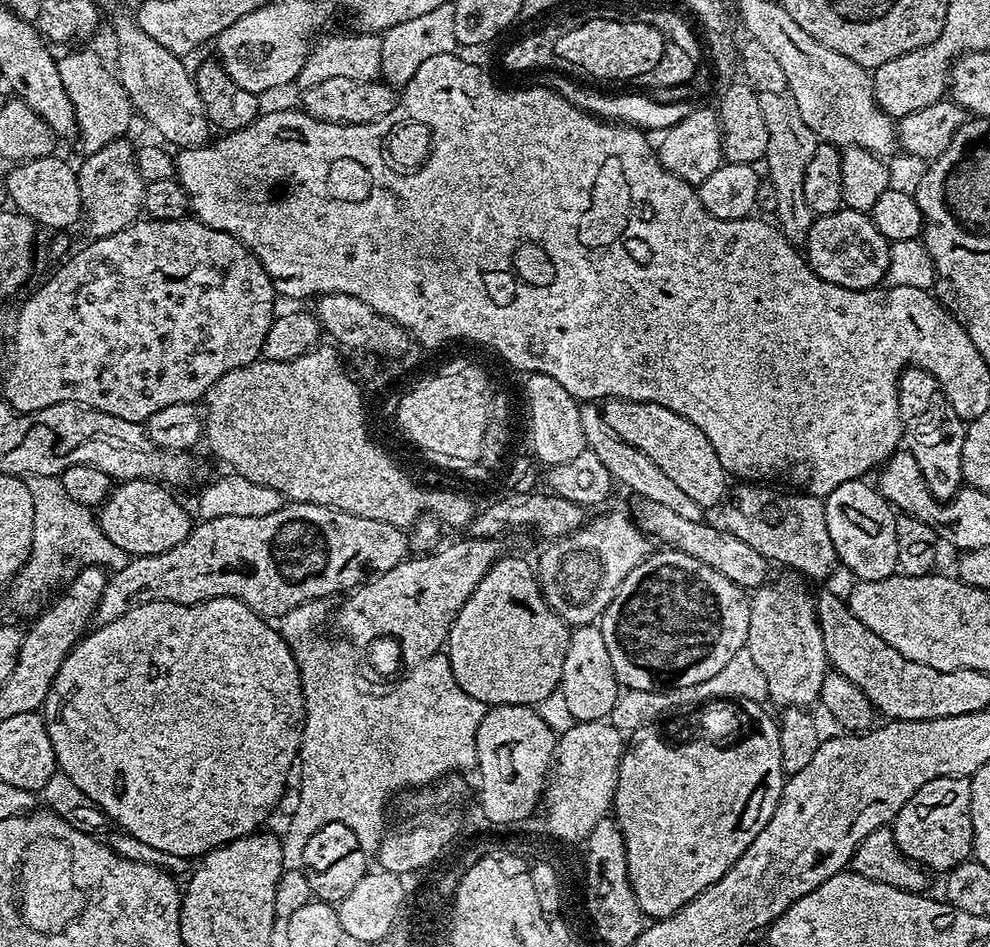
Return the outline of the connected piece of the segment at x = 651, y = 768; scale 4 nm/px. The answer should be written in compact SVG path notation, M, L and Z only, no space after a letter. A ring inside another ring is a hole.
M775 723L766 726L764 737L748 740L748 744L740 744L740 748L728 748L728 752L723 752L721 748L706 751L702 747L694 747L693 750L686 752L674 751L667 749L666 745L662 743L659 731L652 731L647 734L637 735L633 739L637 740L633 744L631 741L625 747L624 757L620 759L620 769L618 770L614 819L624 835L624 845L627 848L628 873L630 874L632 889L638 898L638 906L644 911L645 917L657 921L673 916L675 912L682 910L682 906L686 906L688 902L698 898L698 894L702 894L702 890L714 886L714 882L718 882L718 878L722 878L726 874L726 870L730 870L730 866L734 866L734 862L738 862L738 858L742 858L742 854L746 854L746 846L750 846L750 842L754 842L754 838L758 838L758 834L762 834L762 826L766 826L766 822L770 822L770 814L774 814L774 810L780 801L786 774L782 770L780 729Z

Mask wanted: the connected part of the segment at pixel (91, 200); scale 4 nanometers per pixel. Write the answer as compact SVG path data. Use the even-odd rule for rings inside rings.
M121 138L103 146L102 150L83 157L84 165L79 165L76 177L80 187L80 197L84 203L84 216L93 237L118 234L118 230L126 230L144 212L144 190L146 181L138 163L138 152Z

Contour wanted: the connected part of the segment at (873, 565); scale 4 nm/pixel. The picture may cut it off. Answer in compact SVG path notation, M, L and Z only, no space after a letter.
M863 479L842 482L829 496L823 497L826 510L826 530L834 542L837 561L857 577L857 581L881 580L897 575L898 534L897 513L891 504Z

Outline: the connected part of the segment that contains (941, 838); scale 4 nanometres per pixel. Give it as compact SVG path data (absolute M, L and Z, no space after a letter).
M963 776L954 778L934 778L934 782L926 782L922 790L902 806L902 810L896 815L896 819L890 825L894 838L902 850L902 854L908 859L933 873L947 874L954 866L972 856L972 815L970 814L970 779Z

